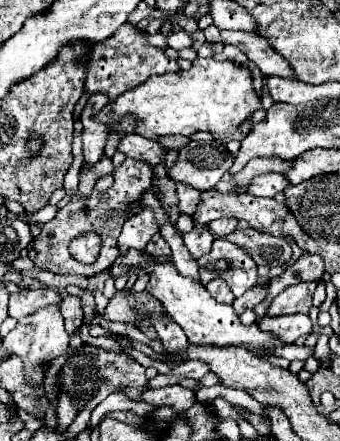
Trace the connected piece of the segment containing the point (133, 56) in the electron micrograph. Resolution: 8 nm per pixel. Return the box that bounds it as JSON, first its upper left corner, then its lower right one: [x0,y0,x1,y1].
[87,25,179,99]

